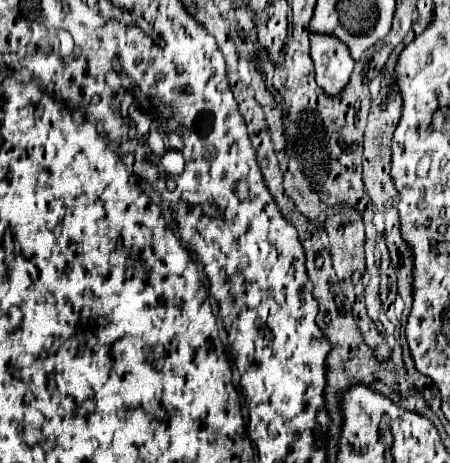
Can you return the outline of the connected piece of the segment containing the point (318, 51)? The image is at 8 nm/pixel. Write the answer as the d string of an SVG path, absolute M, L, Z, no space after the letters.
M309 34L311 58L315 64L315 80L329 96L339 94L353 72L353 58L339 38L331 34Z

